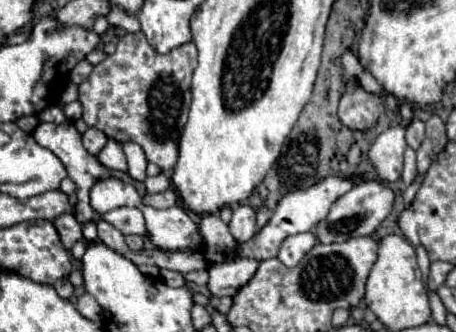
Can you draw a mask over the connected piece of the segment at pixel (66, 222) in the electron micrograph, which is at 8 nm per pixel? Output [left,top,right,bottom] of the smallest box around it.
[52,213,82,249]

